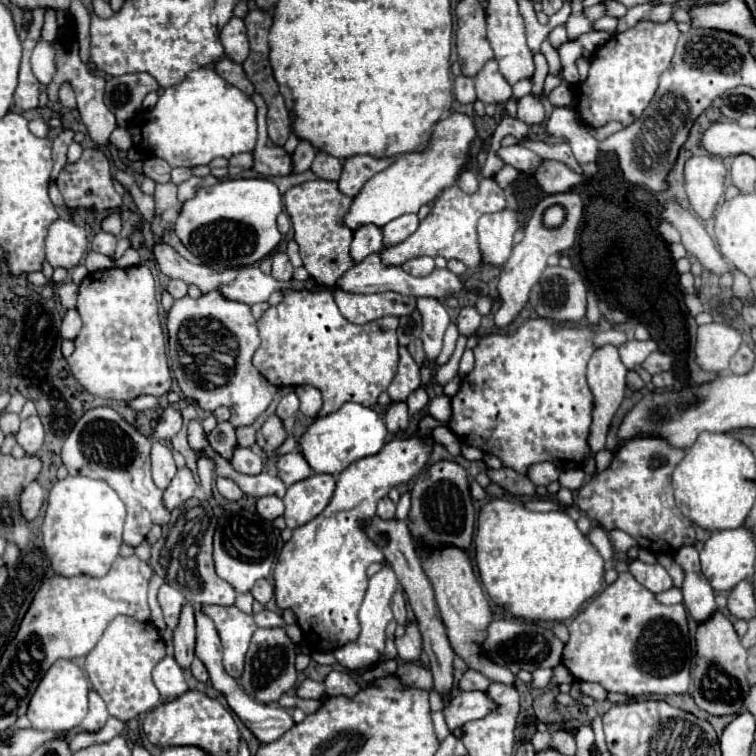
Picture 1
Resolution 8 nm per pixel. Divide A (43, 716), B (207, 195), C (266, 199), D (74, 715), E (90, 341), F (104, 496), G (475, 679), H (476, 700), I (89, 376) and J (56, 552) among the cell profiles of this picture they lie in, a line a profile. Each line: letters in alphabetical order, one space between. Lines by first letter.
A D
B C
E I
F J
G
H

